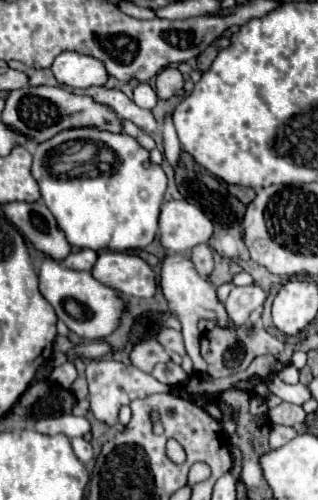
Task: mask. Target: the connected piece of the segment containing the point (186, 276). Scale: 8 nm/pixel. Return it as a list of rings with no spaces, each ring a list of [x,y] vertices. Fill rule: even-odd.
[[[166,254],[162,258],[162,272],[160,272],[160,290],[164,294],[164,298],[170,304],[172,316],[176,316],[182,322],[182,336],[184,336],[184,344],[186,344],[186,352],[194,362],[194,372],[204,374],[206,372],[206,362],[200,356],[200,348],[194,346],[194,330],[200,318],[208,318],[208,320],[216,320],[218,326],[232,326],[224,304],[218,302],[216,292],[210,288],[210,284],[198,274],[198,270],[192,266],[192,260],[184,254]]]

